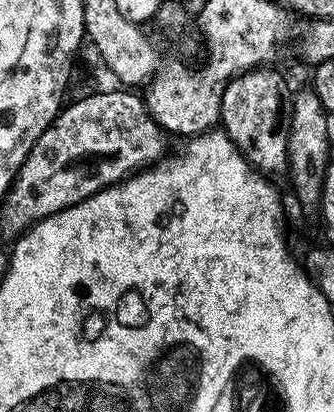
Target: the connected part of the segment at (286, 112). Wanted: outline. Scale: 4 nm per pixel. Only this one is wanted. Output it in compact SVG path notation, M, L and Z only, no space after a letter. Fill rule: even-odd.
M262 67L233 77L231 83L227 85L227 91L223 91L219 122L223 132L232 139L234 148L240 150L254 170L269 177L275 177L279 171L284 172L288 166L291 115L294 113L293 89L275 70L276 68L273 67Z

